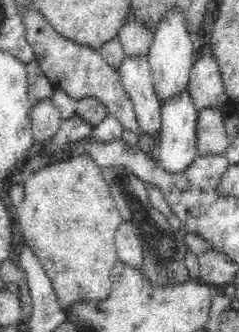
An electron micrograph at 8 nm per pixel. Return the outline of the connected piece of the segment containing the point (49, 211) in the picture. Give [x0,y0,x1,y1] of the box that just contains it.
[16,152,124,313]

